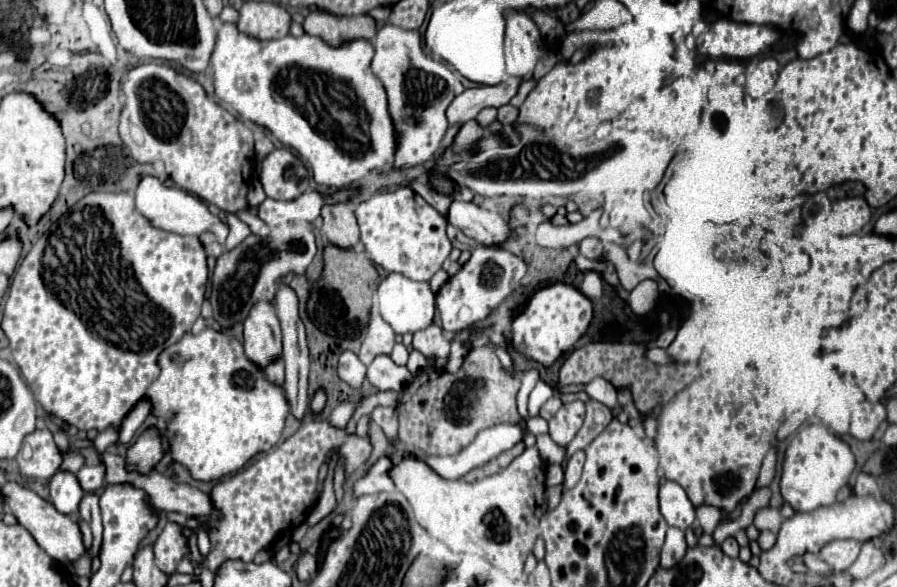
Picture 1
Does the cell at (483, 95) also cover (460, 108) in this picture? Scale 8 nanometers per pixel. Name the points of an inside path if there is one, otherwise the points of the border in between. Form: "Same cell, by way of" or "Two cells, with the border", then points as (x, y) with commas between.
Same cell, by way of (471, 103)

